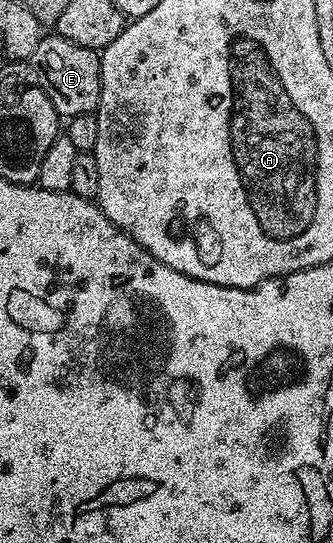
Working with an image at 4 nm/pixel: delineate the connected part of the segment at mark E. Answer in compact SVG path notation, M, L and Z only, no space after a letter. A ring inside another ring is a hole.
M46 35L30 56L29 64L34 65L34 84L44 91L44 95L48 95L52 107L63 118L69 119L82 113L93 114L97 110L102 90L102 58L99 50L80 47L57 35Z

